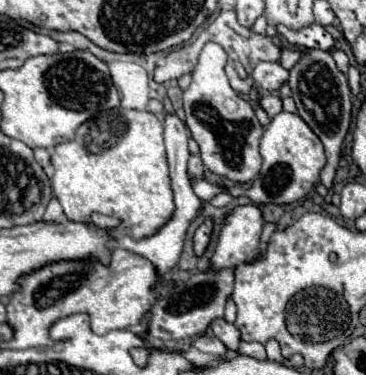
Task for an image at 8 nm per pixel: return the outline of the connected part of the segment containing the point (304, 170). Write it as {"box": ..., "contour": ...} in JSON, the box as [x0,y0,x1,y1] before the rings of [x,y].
{"box":[247,111,325,203],"contour":[[[281,111],[279,115],[275,115],[271,119],[271,123],[265,127],[265,133],[261,137],[261,157],[263,157],[263,167],[259,171],[259,175],[253,181],[253,187],[247,189],[247,197],[255,203],[293,203],[303,199],[319,181],[319,171],[325,165],[325,151],[323,151],[323,143],[319,141],[319,137],[309,129],[309,125],[295,113],[285,113]]]}

